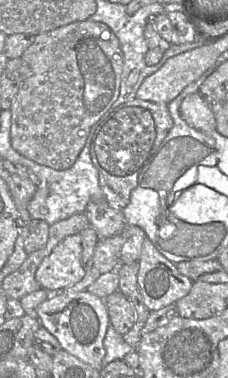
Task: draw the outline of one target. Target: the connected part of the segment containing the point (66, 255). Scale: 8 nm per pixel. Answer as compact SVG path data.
M79 234L64 238L38 266L35 279L41 289L59 293L78 283L85 275Z

